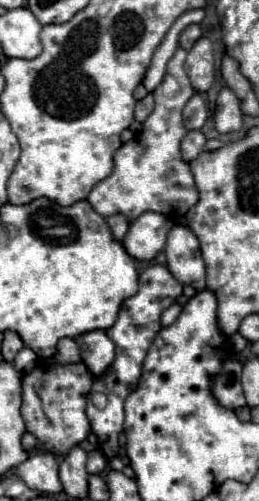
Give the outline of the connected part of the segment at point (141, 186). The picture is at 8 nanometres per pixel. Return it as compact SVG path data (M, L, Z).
M182 48L174 52L162 84L152 92L154 110L146 118L142 132L118 148L114 154L112 174L98 182L88 194L88 202L98 214L110 216L120 212L126 214L128 220L134 220L142 212L152 210L166 216L176 216L178 220L198 202L198 190L194 186L190 166L180 158L180 140L186 136L182 108L194 94L194 88L184 70L186 54L188 52Z

